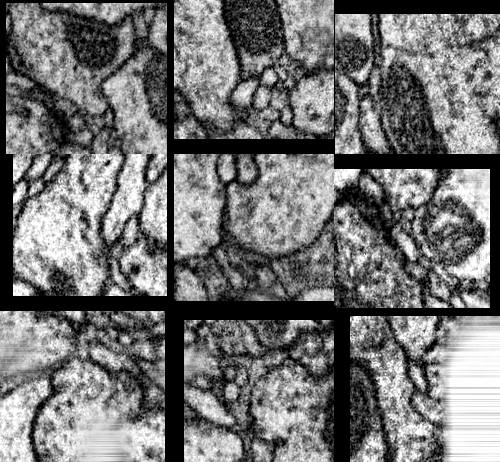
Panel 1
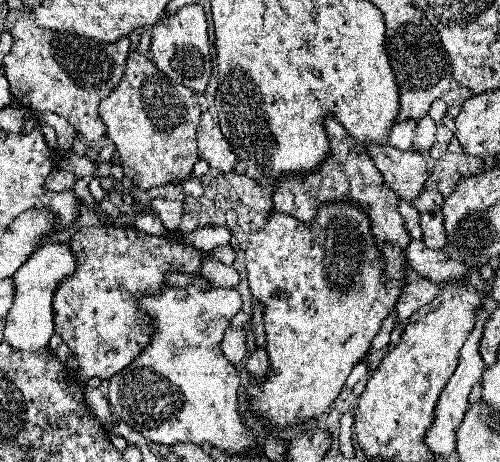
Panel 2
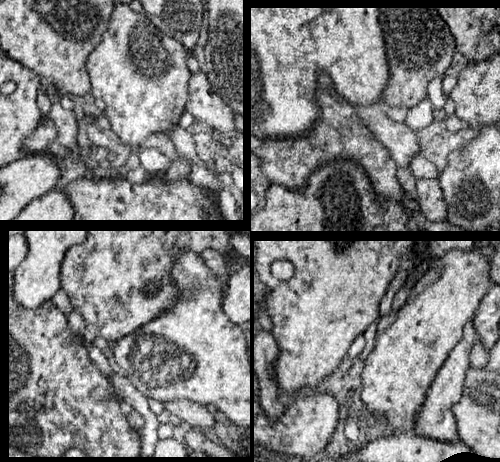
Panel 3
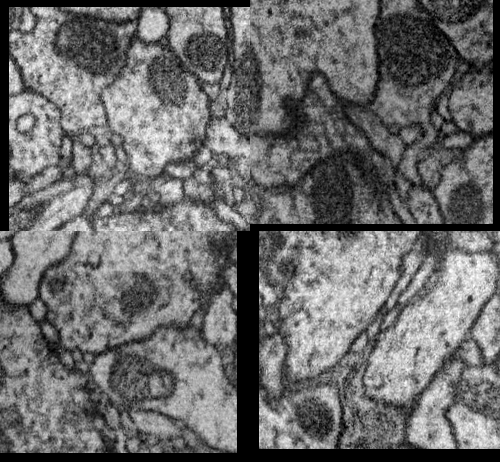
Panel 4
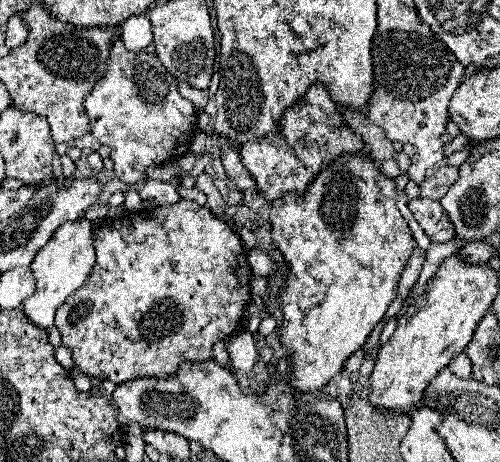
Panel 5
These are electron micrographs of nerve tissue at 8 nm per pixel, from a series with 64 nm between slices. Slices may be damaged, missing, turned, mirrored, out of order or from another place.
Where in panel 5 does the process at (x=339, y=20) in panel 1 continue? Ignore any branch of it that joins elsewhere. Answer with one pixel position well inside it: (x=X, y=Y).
(x=184, y=38)

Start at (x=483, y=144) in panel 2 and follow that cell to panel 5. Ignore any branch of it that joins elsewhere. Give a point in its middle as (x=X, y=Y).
(x=492, y=105)

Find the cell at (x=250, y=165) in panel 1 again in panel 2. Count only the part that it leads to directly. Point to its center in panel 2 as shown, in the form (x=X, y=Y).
(x=258, y=364)

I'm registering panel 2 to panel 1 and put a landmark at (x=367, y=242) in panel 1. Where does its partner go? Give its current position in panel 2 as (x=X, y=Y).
(x=62, y=409)

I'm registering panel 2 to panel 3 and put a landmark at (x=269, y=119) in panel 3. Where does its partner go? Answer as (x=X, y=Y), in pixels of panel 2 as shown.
(x=271, y=145)

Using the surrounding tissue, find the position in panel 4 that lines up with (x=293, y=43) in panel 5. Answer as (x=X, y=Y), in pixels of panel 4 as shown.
(x=292, y=26)

